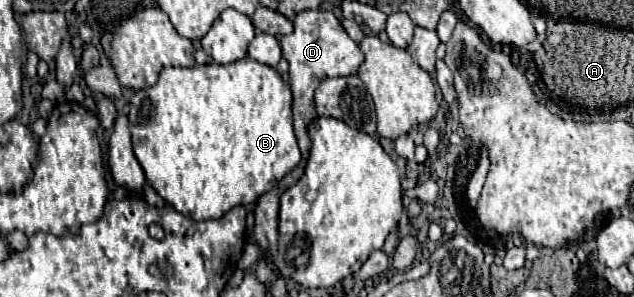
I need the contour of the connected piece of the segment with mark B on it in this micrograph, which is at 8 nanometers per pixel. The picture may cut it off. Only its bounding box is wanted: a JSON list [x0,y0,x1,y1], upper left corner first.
[128,58,300,220]

